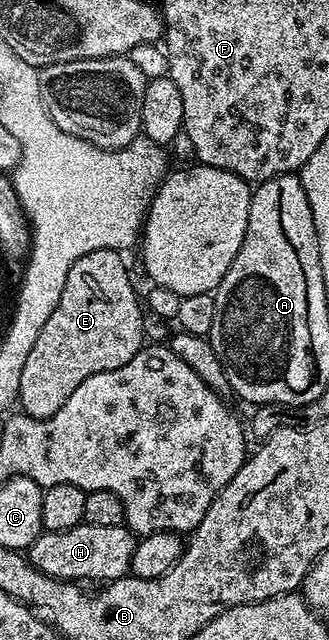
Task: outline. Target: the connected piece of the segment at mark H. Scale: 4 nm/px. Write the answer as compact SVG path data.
M82 522L80 526L67 528L67 532L45 530L29 545L27 557L39 572L63 582L80 583L85 580L81 578L94 578L97 584L108 584L130 573L129 565L138 541L138 535L124 524L106 528Z

